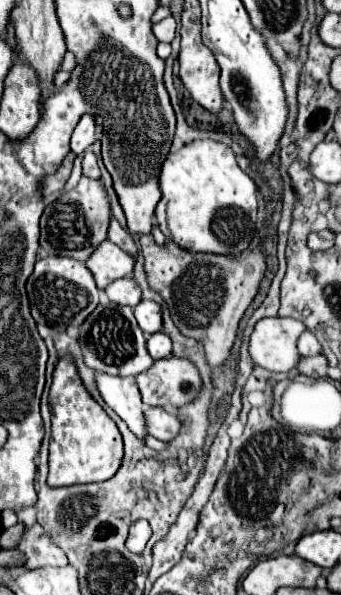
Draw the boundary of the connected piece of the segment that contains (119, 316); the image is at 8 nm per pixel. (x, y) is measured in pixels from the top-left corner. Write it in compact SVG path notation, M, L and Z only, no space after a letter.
M116 303L98 305L86 317L86 321L80 325L80 347L84 363L108 375L138 375L154 363L154 359L146 351L146 341L142 329L134 319L132 309Z

